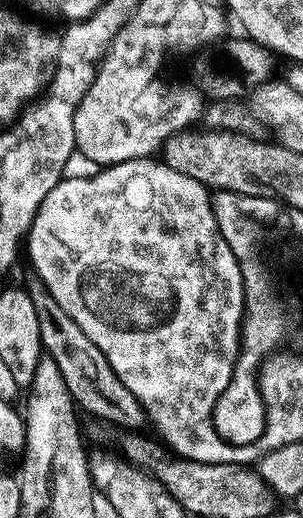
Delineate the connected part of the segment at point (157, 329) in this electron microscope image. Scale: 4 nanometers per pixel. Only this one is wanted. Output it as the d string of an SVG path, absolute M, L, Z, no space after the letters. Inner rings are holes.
M185 174L165 177L164 182L162 186L159 186L158 183L156 183L155 187L150 185L150 190L147 188L145 190L136 190L135 188L120 190L116 184L109 184L109 186L88 184L88 210L64 210L64 218L60 218L60 214L48 214L48 222L38 222L34 219L26 239L26 254L32 257L32 266L36 269L37 274L36 278L39 279L48 294L57 301L58 308L62 308L62 311L66 312L74 320L75 324L78 324L78 328L85 333L85 336L101 350L102 356L108 361L111 373L129 390L126 390L127 393L139 401L141 406L146 408L147 417L151 421L153 418L158 425L168 426L168 431L165 432L165 439L163 438L163 441L177 455L194 462L239 462L241 464L248 464L251 463L252 452L254 452L253 447L235 446L233 442L228 442L227 439L223 438L216 431L216 423L214 421L218 400L224 391L226 391L232 379L237 377L238 374L236 361L240 358L240 348L242 350L242 327L245 324L244 278L246 278L246 274L245 271L240 269L240 261L236 259L236 252L230 248L230 244L222 236L216 214L212 211L212 201L207 187ZM108 268L122 270L124 274L128 274L128 270L132 270L132 272L136 270L136 272L142 274L142 278L144 276L148 276L148 278L150 276L152 278L154 276L160 276L168 284L168 302L170 304L160 314L160 318L154 320L154 326L145 332L145 334L142 332L142 328L118 328L118 330L110 330L108 324L104 324L98 318L90 316L90 304L84 302L86 300L86 294L98 282L98 278L104 278L104 272Z

